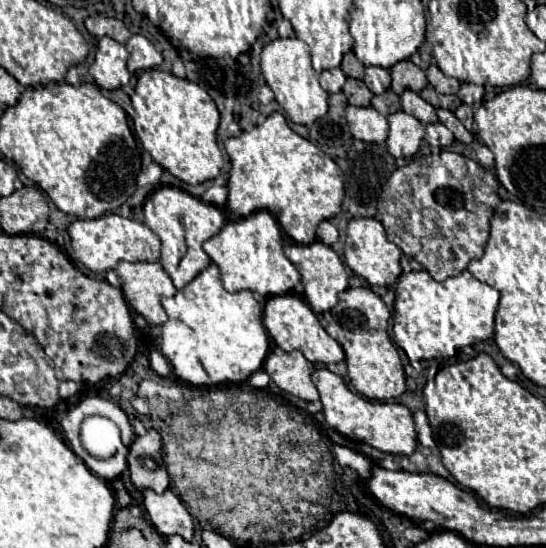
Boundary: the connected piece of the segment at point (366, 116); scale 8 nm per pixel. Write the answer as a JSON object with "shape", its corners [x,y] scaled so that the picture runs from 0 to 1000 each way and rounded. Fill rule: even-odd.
{"shape":[[[636,193],[632,212],[639,223],[639,237],[654,255],[665,259],[705,259],[712,230],[709,215],[694,208],[683,193]]]}

